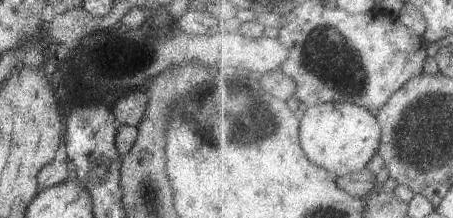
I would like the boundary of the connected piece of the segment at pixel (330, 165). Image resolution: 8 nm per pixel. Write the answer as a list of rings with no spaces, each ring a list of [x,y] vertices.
[[[328,102],[311,106],[301,115],[302,143],[310,159],[336,177],[350,176],[368,167],[383,142],[383,125],[370,108],[353,103]]]

